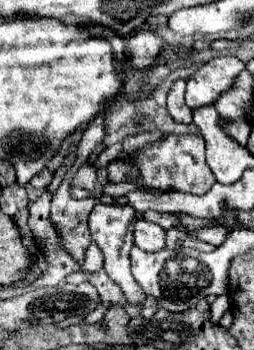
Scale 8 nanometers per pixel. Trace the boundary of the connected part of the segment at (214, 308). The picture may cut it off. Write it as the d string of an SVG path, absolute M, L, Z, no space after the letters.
M221 294L221 296L217 296L215 302L211 304L211 318L213 318L215 322L219 322L221 316L223 316L225 312L229 312L229 310L231 310L231 298L229 298L227 294Z

